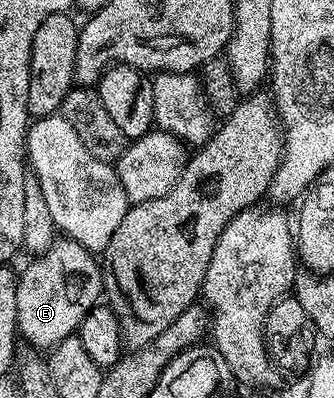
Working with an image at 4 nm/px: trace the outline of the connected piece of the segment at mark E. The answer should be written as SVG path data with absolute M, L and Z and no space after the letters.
M60 236L45 254L31 259L24 274L22 270L16 283L16 328L27 345L48 352L79 331L80 321L102 298L102 266L92 258L93 251Z

